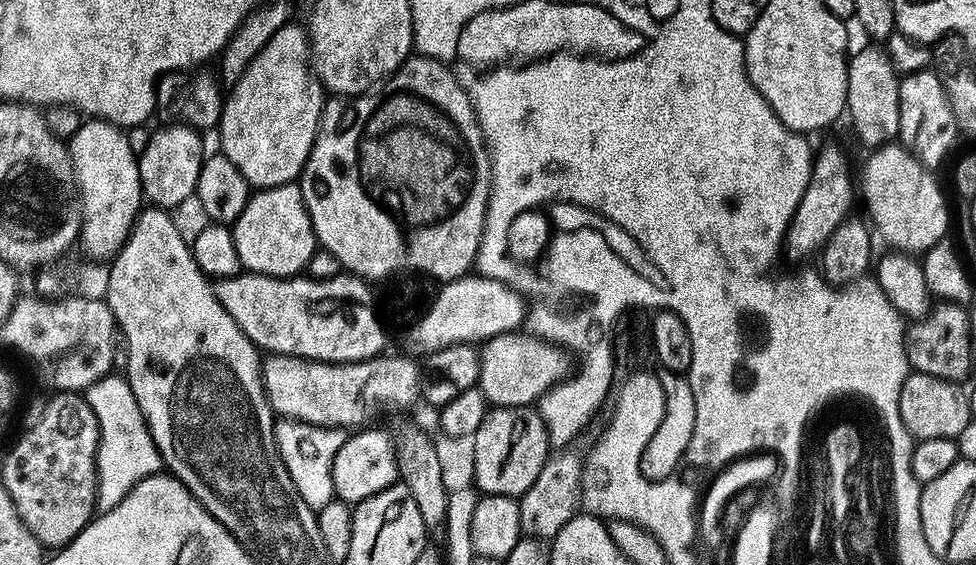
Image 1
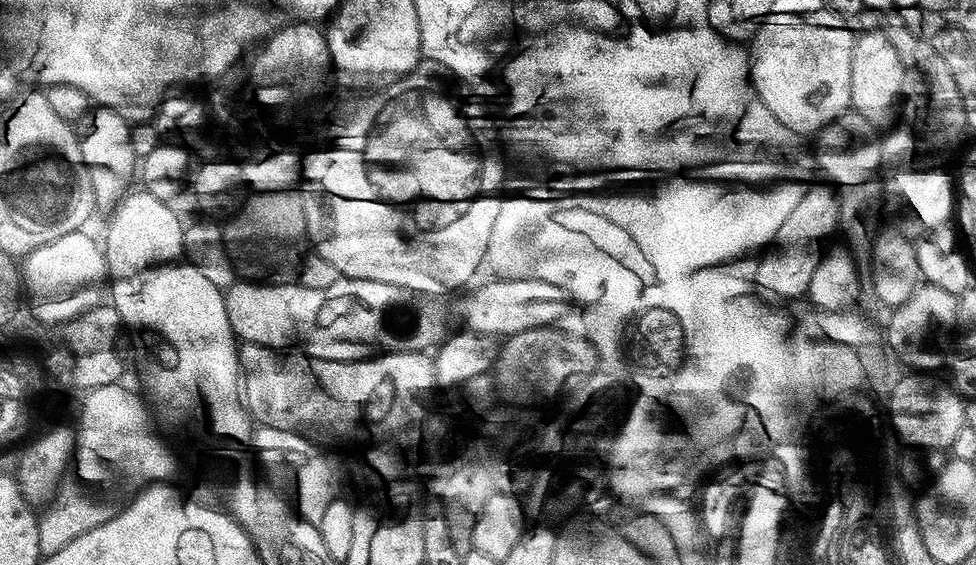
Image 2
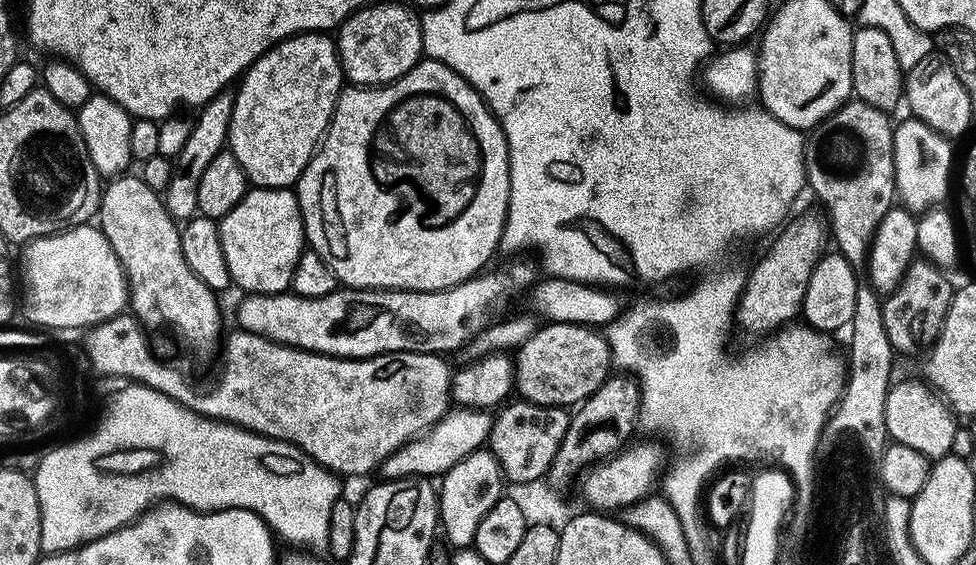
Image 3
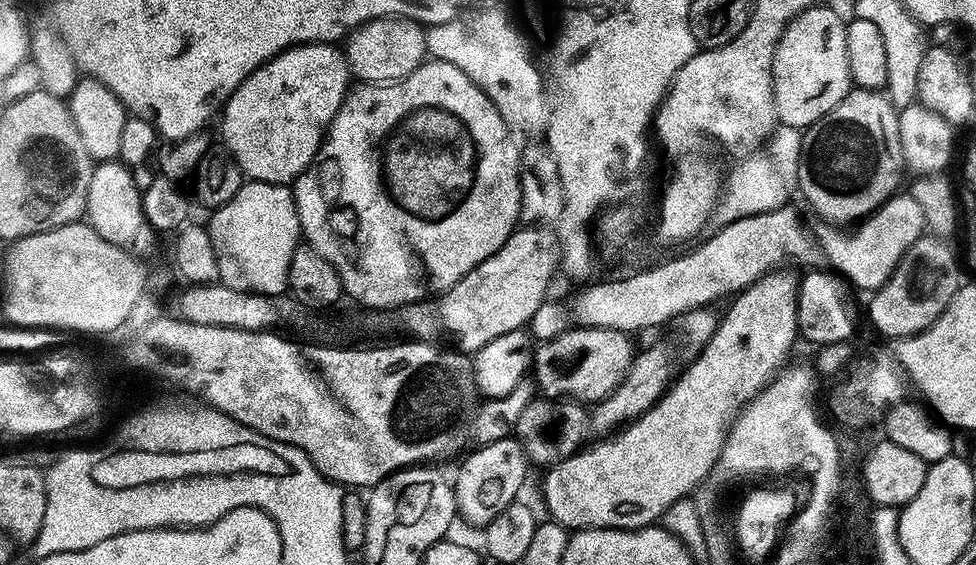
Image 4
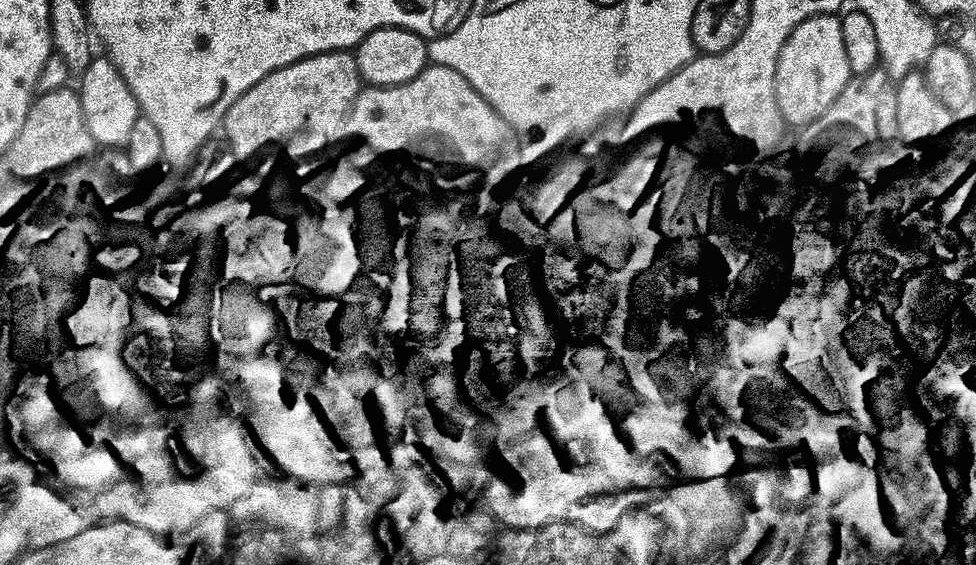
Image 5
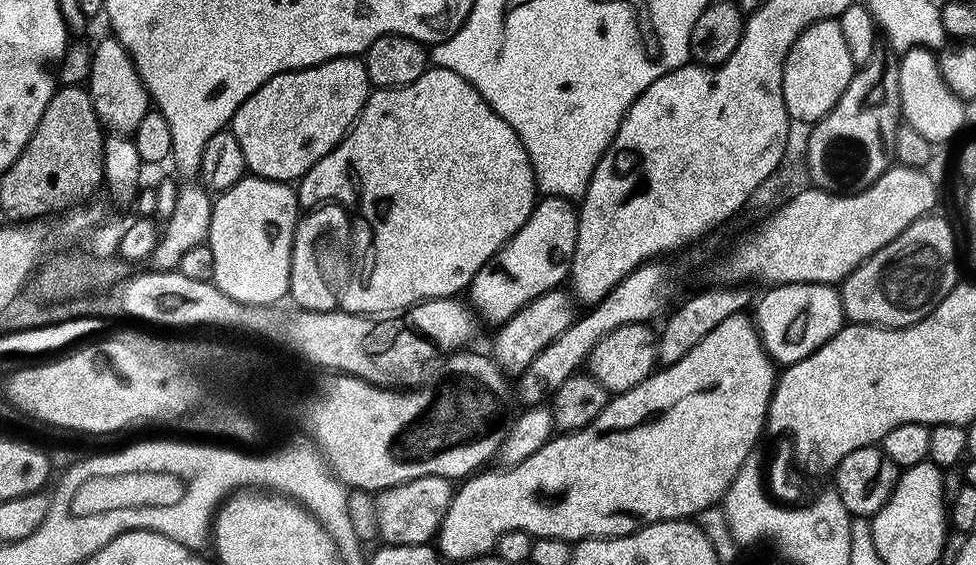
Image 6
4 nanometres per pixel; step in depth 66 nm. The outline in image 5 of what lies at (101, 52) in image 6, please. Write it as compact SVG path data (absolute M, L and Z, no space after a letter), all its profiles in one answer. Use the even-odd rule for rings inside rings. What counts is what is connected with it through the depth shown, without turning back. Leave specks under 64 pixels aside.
M100 54L87 62L83 69L84 77L80 80L78 91L82 102L82 114L86 118L86 130L90 130L92 139L104 150L120 150L130 138L130 130L142 113L130 86L122 78L120 71L107 55Z

